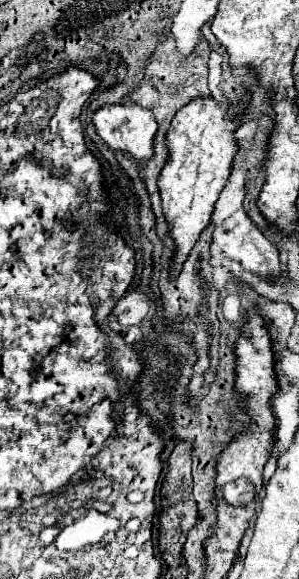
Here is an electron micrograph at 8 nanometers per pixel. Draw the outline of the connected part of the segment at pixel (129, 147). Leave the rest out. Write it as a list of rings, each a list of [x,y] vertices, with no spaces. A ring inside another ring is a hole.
[[[117,104],[117,106],[103,106],[101,110],[95,112],[93,122],[97,126],[97,134],[107,142],[107,146],[115,152],[127,152],[135,160],[149,160],[155,150],[153,150],[153,138],[159,130],[159,124],[155,122],[153,114],[137,104]]]

